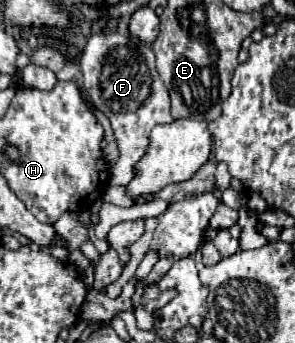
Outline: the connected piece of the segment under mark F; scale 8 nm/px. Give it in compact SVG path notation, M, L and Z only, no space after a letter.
M116 31L92 35L80 55L80 69L82 87L90 95L96 109L110 119L118 141L120 159L110 169L110 185L126 187L132 179L134 163L146 153L152 127L174 121L170 115L168 91L154 65L154 51L148 49L148 45L144 45L140 39L130 39L128 35L120 35Z

